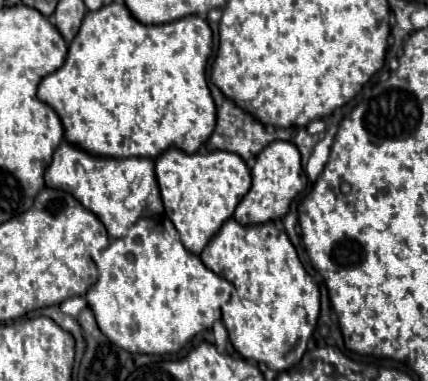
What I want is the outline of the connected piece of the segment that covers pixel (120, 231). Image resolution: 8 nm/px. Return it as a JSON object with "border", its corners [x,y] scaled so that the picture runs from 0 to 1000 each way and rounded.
{"border":[[[147,370],[124,407],[124,428],[105,449],[105,486],[166,507],[203,554],[222,559],[245,591],[255,627],[292,622],[297,601],[329,570],[381,559],[381,533],[362,470],[362,428],[334,412],[222,412]]]}

